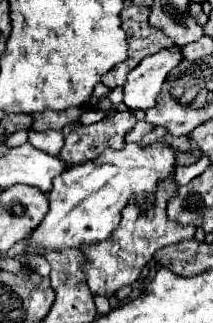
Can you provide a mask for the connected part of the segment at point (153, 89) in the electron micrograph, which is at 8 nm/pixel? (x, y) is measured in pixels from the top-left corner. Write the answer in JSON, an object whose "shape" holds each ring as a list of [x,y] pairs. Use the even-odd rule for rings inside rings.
{"shape":[[[171,47],[169,51],[159,51],[157,55],[145,57],[129,75],[125,83],[123,103],[131,111],[147,111],[155,105],[161,85],[171,69],[181,63],[181,49]]]}

